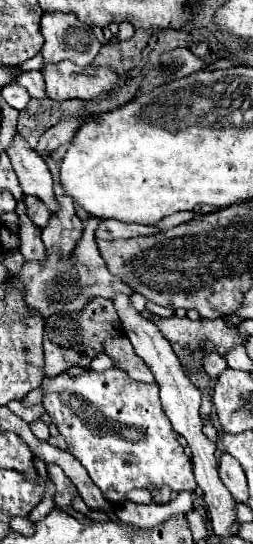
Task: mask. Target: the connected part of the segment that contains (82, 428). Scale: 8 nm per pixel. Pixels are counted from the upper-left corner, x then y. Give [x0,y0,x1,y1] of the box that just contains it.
[42,369,196,505]

